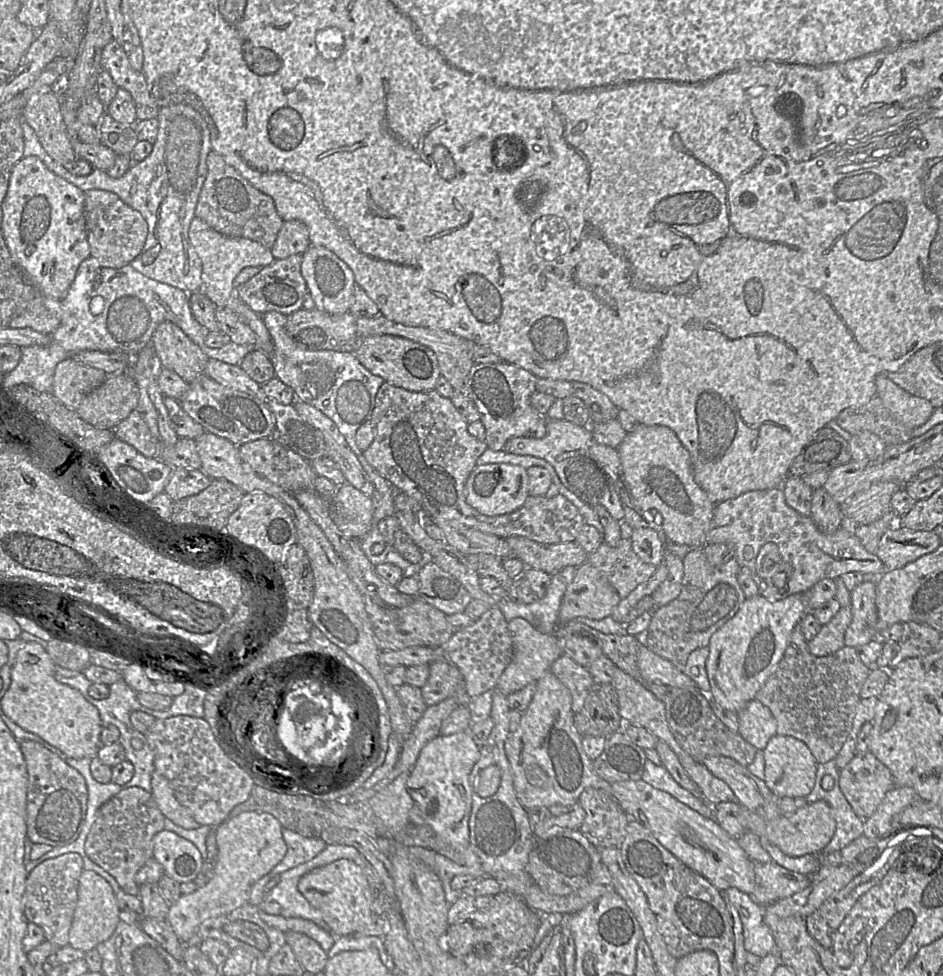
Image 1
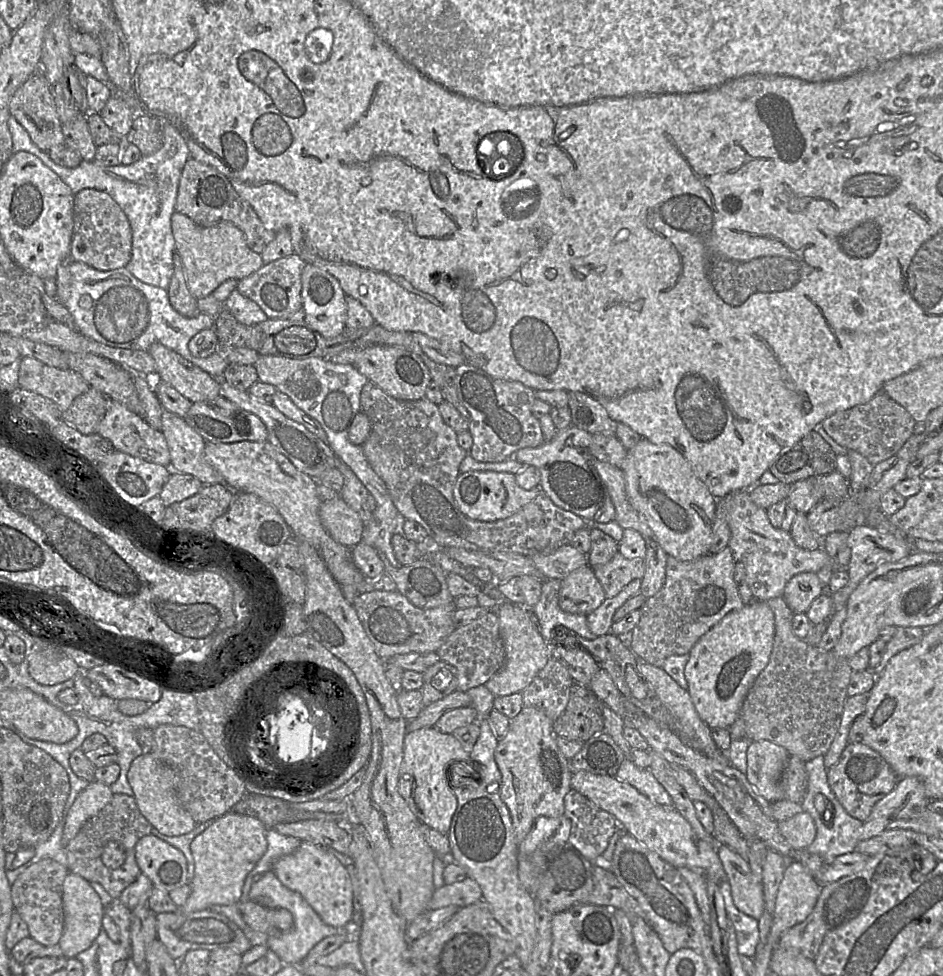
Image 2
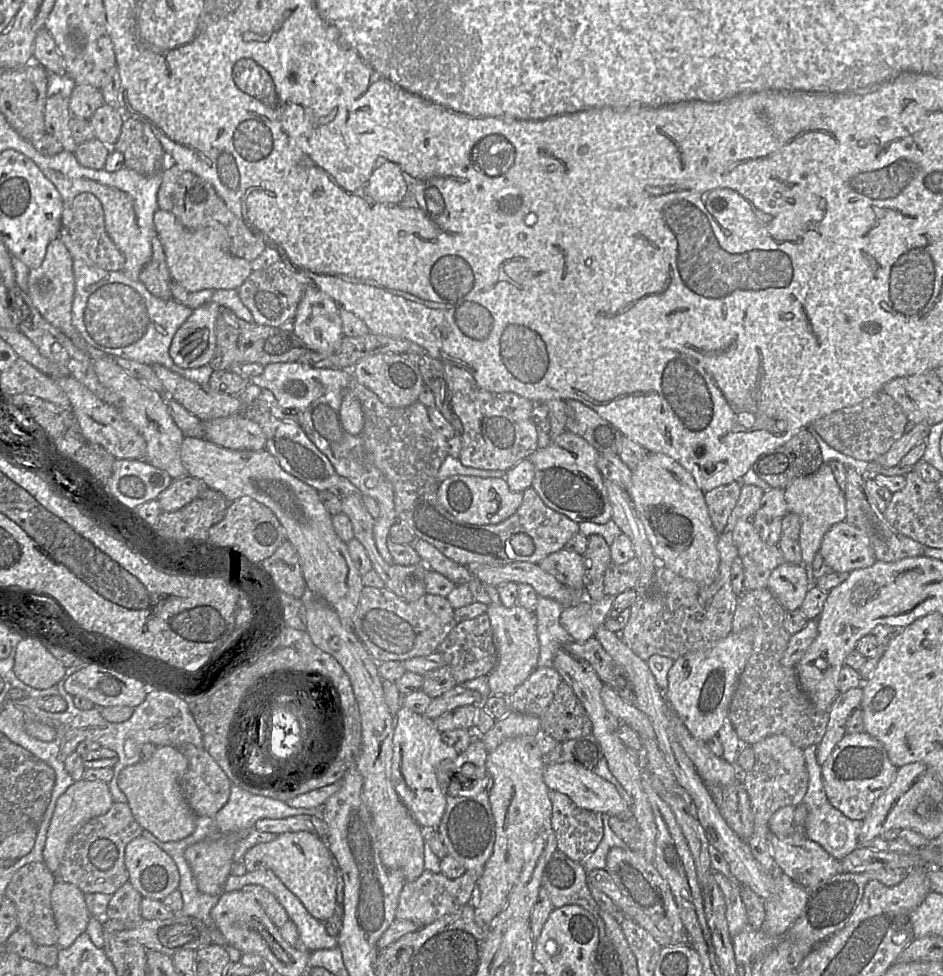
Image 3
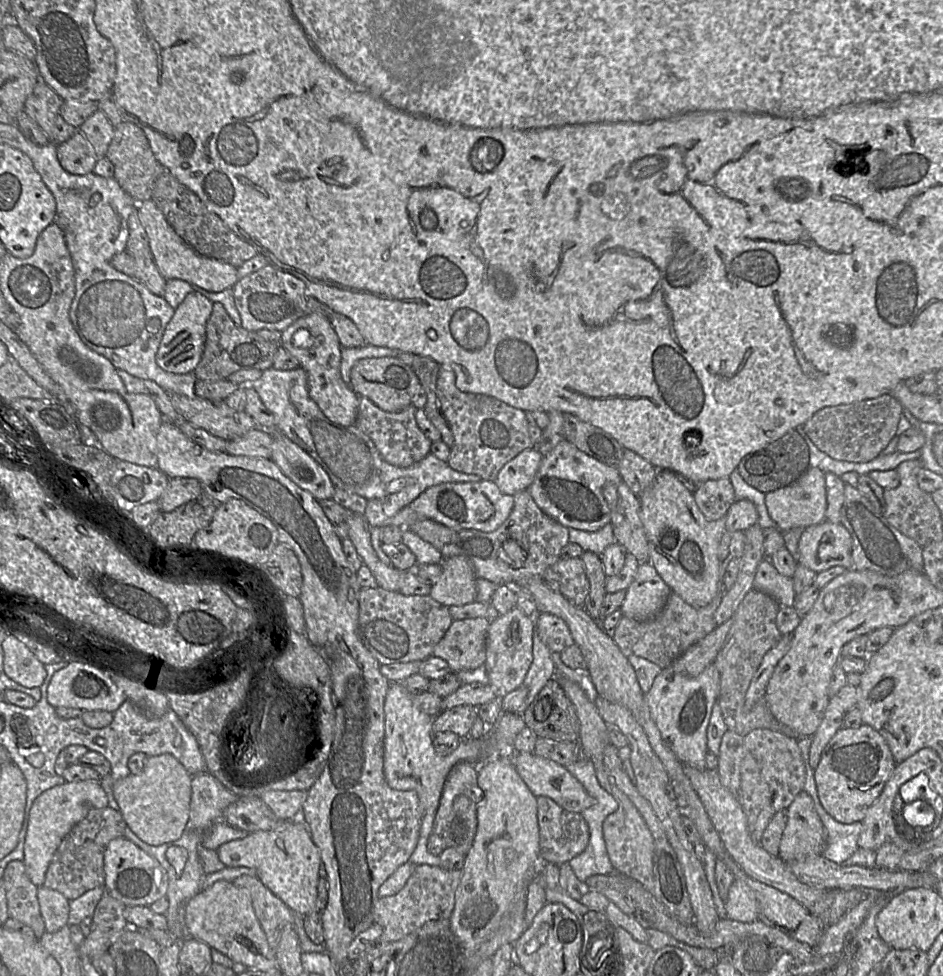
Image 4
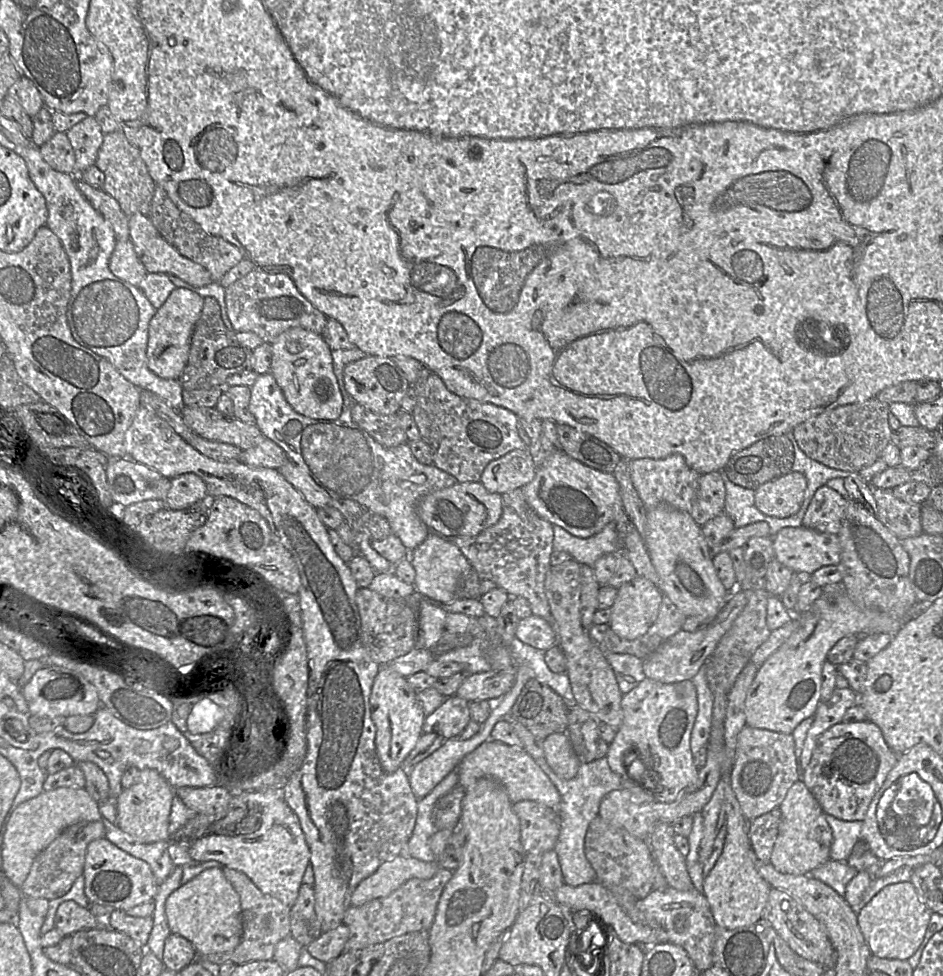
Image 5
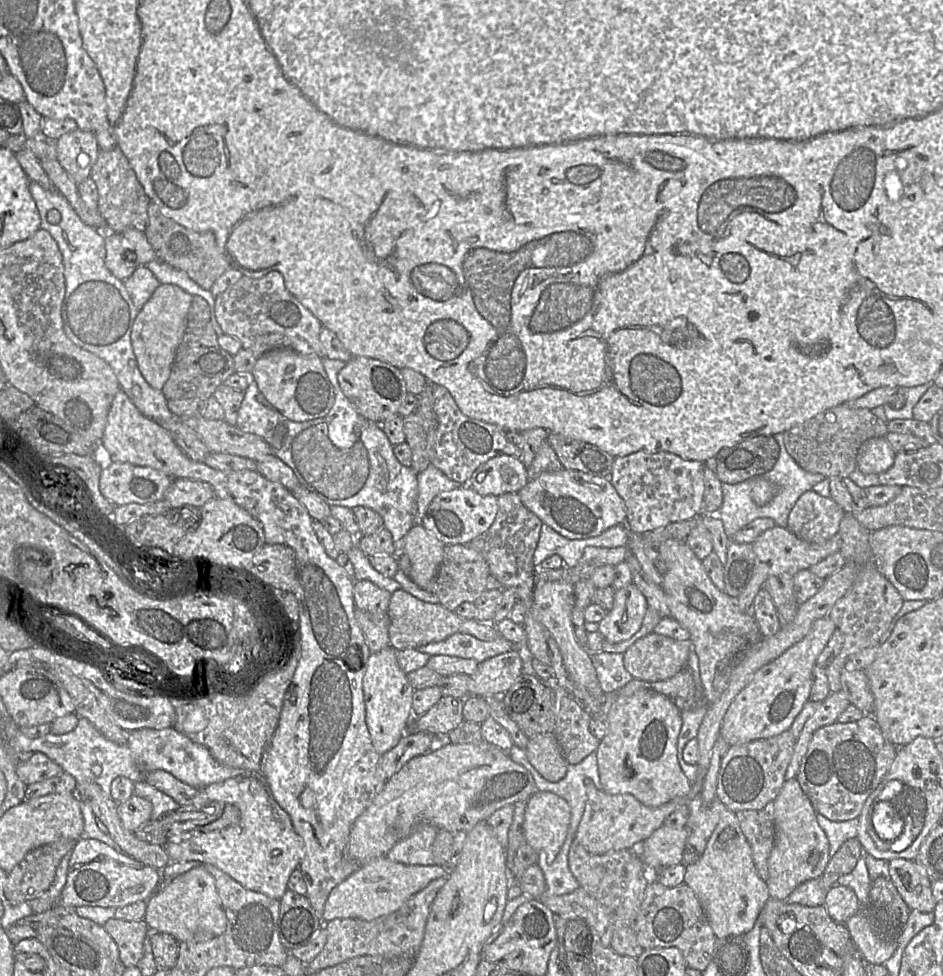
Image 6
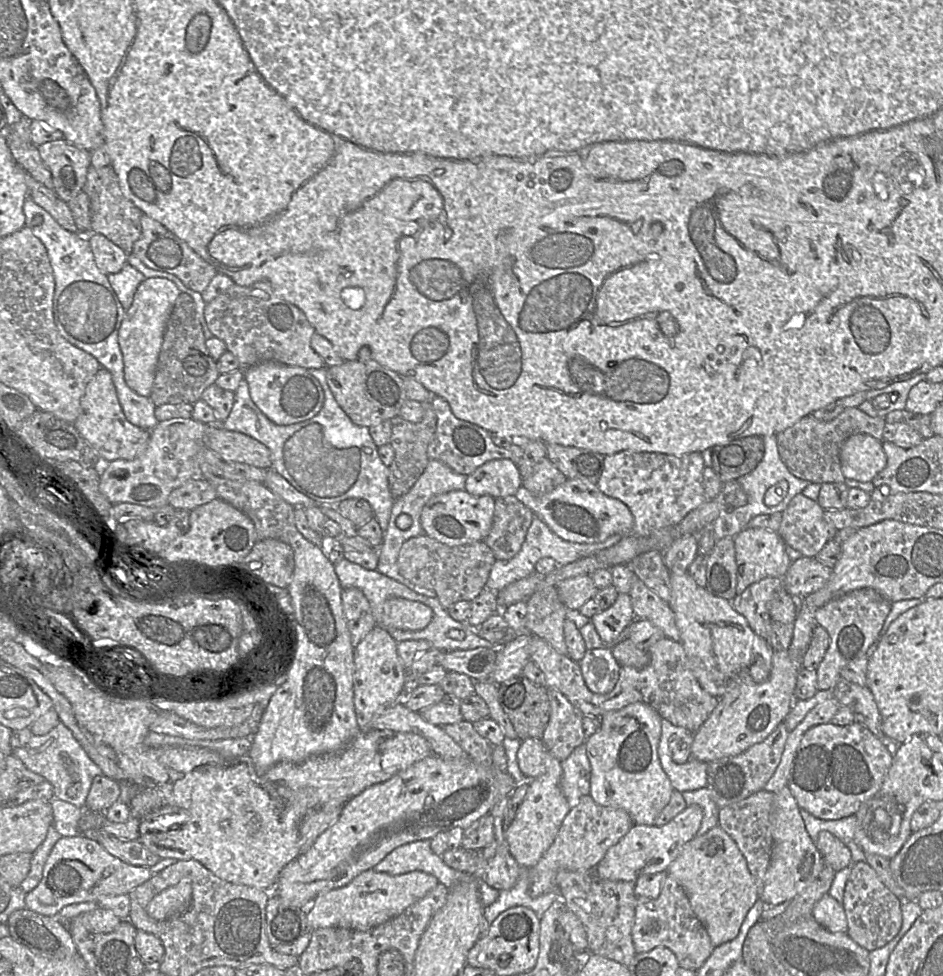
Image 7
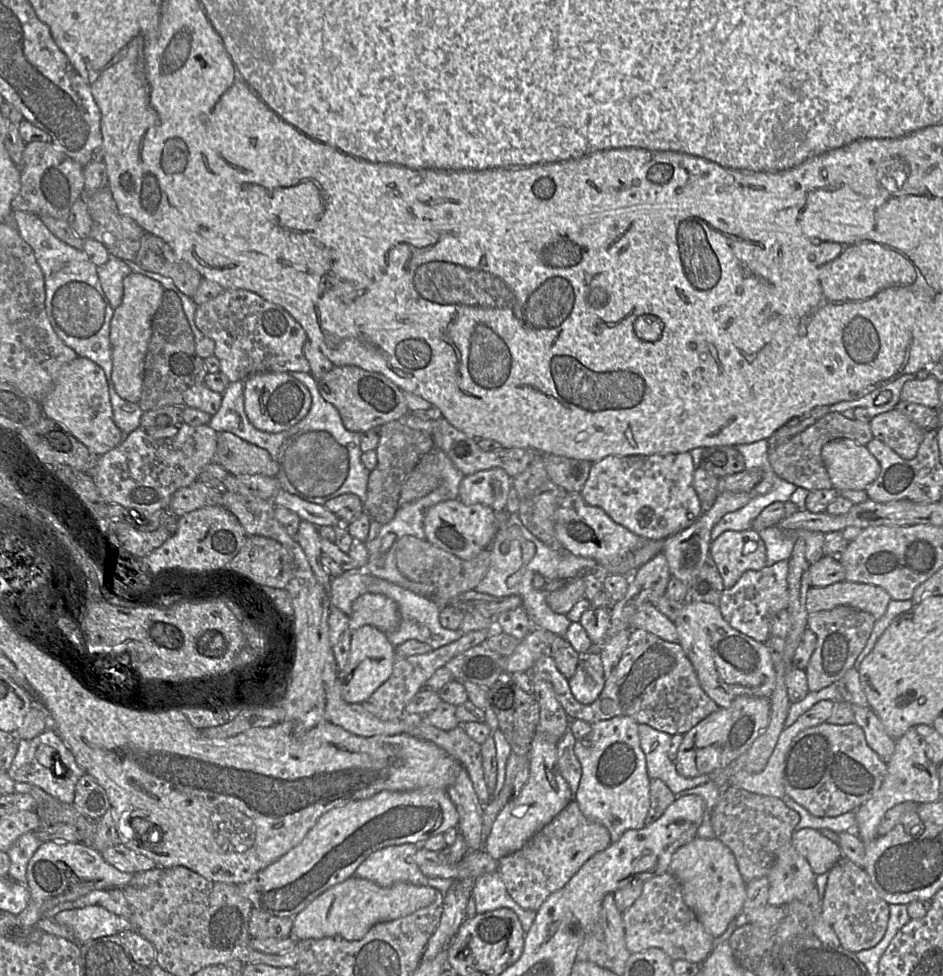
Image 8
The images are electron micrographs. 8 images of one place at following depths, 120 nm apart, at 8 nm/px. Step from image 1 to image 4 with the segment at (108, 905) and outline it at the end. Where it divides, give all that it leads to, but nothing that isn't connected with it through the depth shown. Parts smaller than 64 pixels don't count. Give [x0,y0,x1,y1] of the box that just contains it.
[38,886,70,933]

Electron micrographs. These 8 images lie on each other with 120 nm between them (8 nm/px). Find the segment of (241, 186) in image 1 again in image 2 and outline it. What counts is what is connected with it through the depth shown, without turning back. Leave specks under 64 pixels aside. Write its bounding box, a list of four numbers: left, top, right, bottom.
[175,158,276,254]

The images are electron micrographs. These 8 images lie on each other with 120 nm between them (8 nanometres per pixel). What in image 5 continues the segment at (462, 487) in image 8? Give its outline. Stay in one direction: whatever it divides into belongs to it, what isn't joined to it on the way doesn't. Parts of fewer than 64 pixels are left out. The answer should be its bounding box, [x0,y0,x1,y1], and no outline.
[480,450,536,495]

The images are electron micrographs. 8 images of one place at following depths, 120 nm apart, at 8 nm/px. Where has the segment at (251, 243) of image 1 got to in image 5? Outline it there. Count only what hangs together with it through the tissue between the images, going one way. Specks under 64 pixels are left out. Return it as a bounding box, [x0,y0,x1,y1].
[129,213,213,287]

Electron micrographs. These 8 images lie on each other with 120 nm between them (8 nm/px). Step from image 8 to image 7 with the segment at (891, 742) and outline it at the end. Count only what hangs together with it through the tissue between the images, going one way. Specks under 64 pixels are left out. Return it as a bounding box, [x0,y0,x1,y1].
[834,677,885,740]

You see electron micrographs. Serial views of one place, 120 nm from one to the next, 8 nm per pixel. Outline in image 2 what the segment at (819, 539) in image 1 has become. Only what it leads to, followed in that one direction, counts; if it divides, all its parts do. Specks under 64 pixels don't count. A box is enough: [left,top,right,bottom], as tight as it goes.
[726,490,845,601]

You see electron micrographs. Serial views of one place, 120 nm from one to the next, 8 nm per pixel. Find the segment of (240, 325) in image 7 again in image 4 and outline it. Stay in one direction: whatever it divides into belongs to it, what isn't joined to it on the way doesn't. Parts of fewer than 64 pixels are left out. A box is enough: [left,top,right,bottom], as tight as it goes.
[232,264,329,332]

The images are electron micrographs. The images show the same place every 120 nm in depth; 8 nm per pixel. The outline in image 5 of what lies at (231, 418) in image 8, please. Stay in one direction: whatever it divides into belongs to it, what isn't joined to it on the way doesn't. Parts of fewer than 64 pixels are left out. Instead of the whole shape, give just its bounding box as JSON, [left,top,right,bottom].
[249,373,458,551]

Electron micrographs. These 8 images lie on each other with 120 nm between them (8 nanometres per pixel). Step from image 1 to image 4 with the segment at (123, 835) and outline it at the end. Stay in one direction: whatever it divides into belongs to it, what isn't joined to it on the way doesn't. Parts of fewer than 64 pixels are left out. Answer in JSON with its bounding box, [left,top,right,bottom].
[42,809,126,900]

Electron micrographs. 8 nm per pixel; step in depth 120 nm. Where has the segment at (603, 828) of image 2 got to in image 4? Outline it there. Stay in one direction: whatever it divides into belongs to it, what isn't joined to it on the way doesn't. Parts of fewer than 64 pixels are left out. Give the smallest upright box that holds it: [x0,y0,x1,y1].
[536,796,590,865]

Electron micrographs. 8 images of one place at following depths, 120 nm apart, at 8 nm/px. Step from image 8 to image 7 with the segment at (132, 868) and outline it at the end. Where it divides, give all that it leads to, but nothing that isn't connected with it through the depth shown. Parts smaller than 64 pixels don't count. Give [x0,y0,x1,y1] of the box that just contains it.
[79,830,161,868]

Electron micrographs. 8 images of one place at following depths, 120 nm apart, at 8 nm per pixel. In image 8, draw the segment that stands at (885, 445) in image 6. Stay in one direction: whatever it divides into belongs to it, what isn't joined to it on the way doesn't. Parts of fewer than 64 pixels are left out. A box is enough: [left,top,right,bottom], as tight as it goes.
[821,439,880,495]

